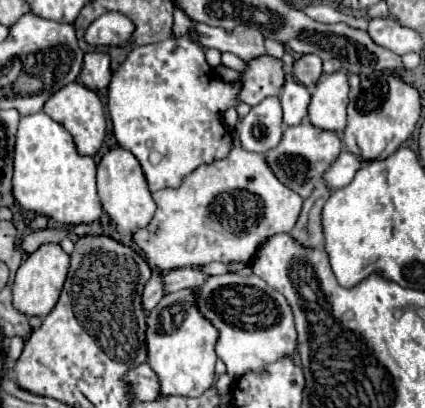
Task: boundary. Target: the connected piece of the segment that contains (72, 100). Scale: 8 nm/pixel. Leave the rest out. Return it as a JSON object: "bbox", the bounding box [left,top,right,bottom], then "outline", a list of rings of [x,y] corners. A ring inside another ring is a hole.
{"bbox":[44,82,106,156],"outline":[[[82,82],[66,84],[64,88],[60,88],[58,92],[54,92],[48,98],[48,102],[44,104],[44,112],[54,122],[64,126],[72,134],[80,154],[94,156],[100,150],[104,134],[106,134],[106,118],[104,118],[104,106],[102,106],[102,102],[100,102],[100,98],[98,98],[98,94],[94,90],[86,88]]]}

